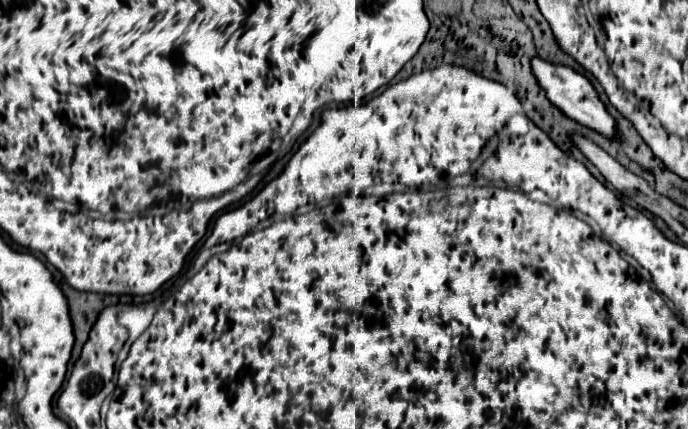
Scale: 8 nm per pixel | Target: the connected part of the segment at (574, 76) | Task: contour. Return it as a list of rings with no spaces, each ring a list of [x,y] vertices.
[[[535,56],[531,60],[531,68],[535,72],[535,78],[539,80],[539,86],[547,92],[547,98],[569,118],[573,118],[575,122],[587,126],[587,128],[593,128],[605,136],[615,136],[615,120],[609,116],[609,112],[605,110],[605,104],[599,100],[595,88],[591,86],[591,82],[575,72],[573,68],[569,66],[561,66],[561,64],[551,64],[551,62],[545,62],[541,60],[539,56]]]

